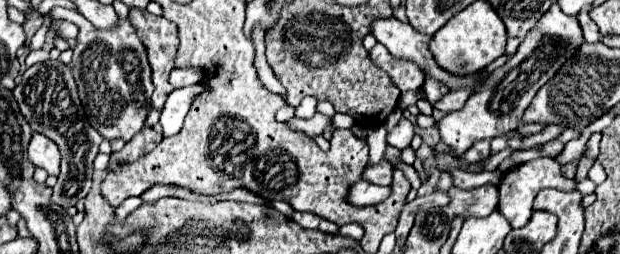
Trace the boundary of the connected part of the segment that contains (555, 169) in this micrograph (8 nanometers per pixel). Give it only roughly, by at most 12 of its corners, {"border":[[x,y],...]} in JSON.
{"border":[[550,157],[502,175],[498,211],[524,227],[544,187],[574,191]]}

